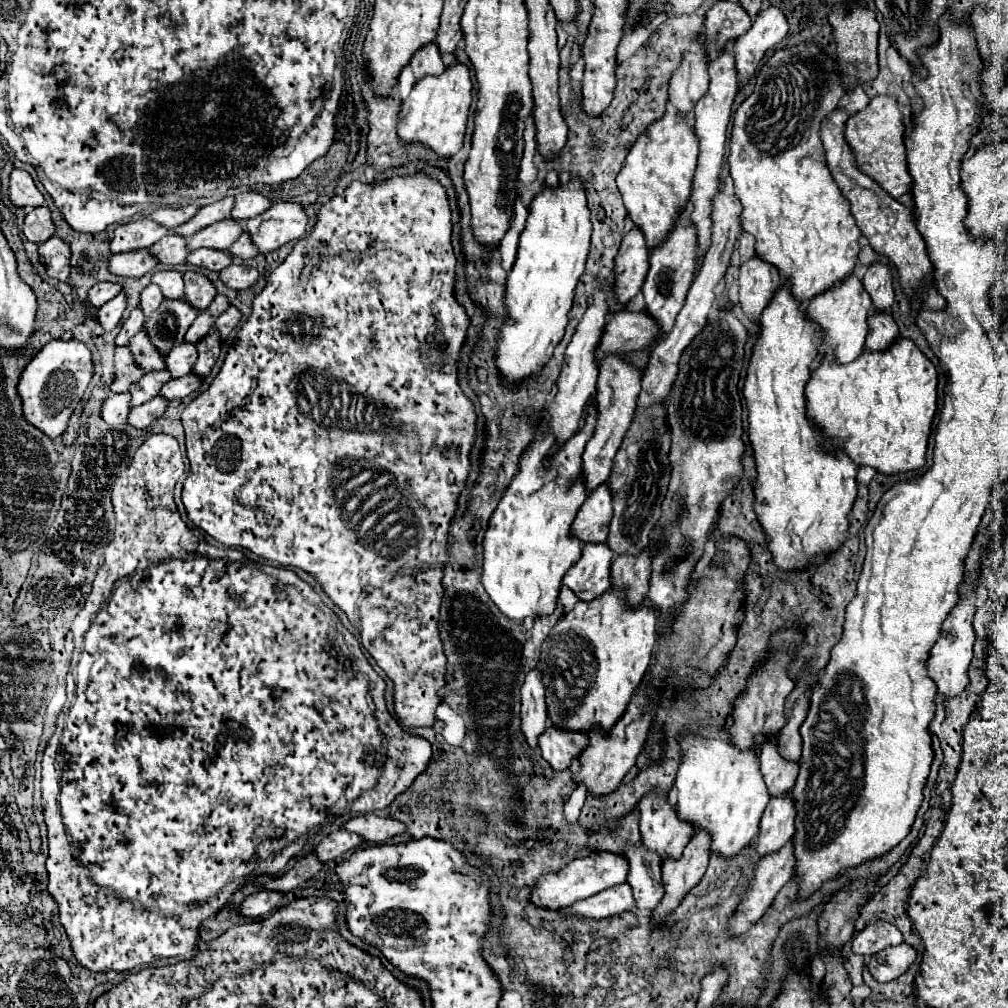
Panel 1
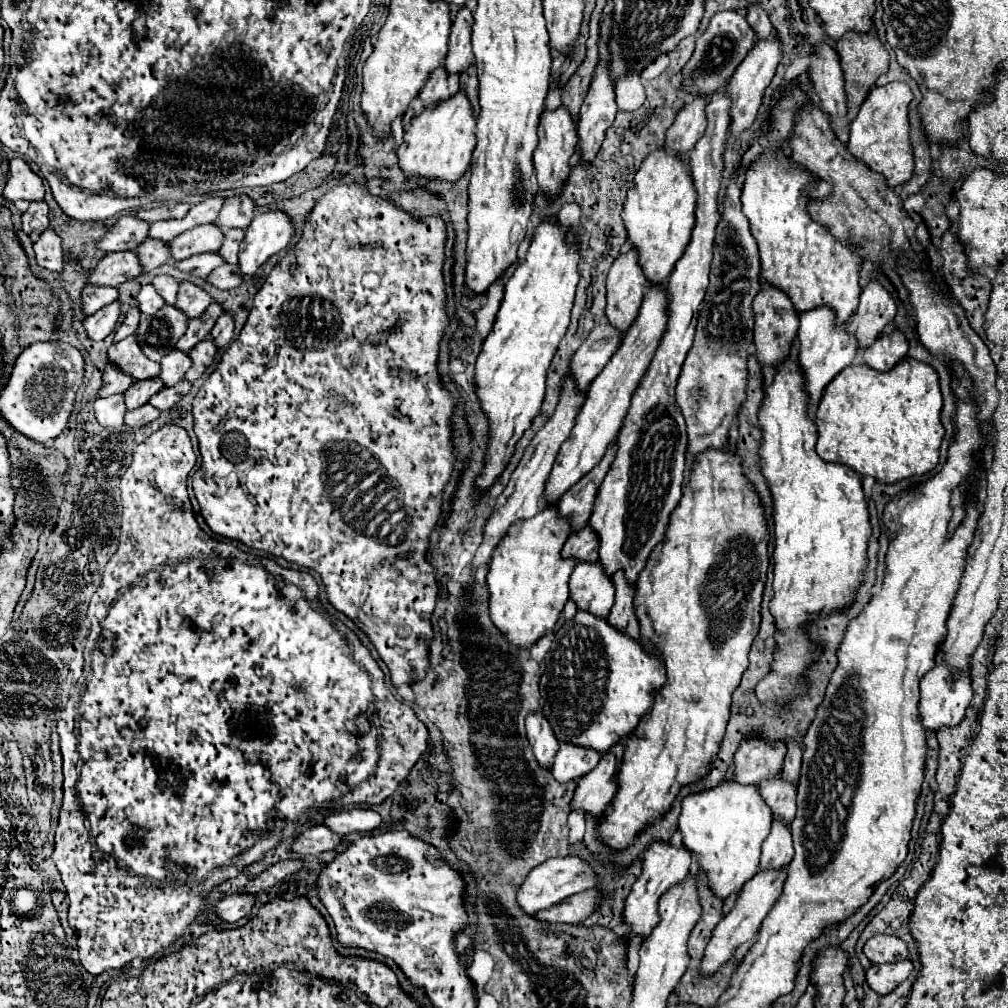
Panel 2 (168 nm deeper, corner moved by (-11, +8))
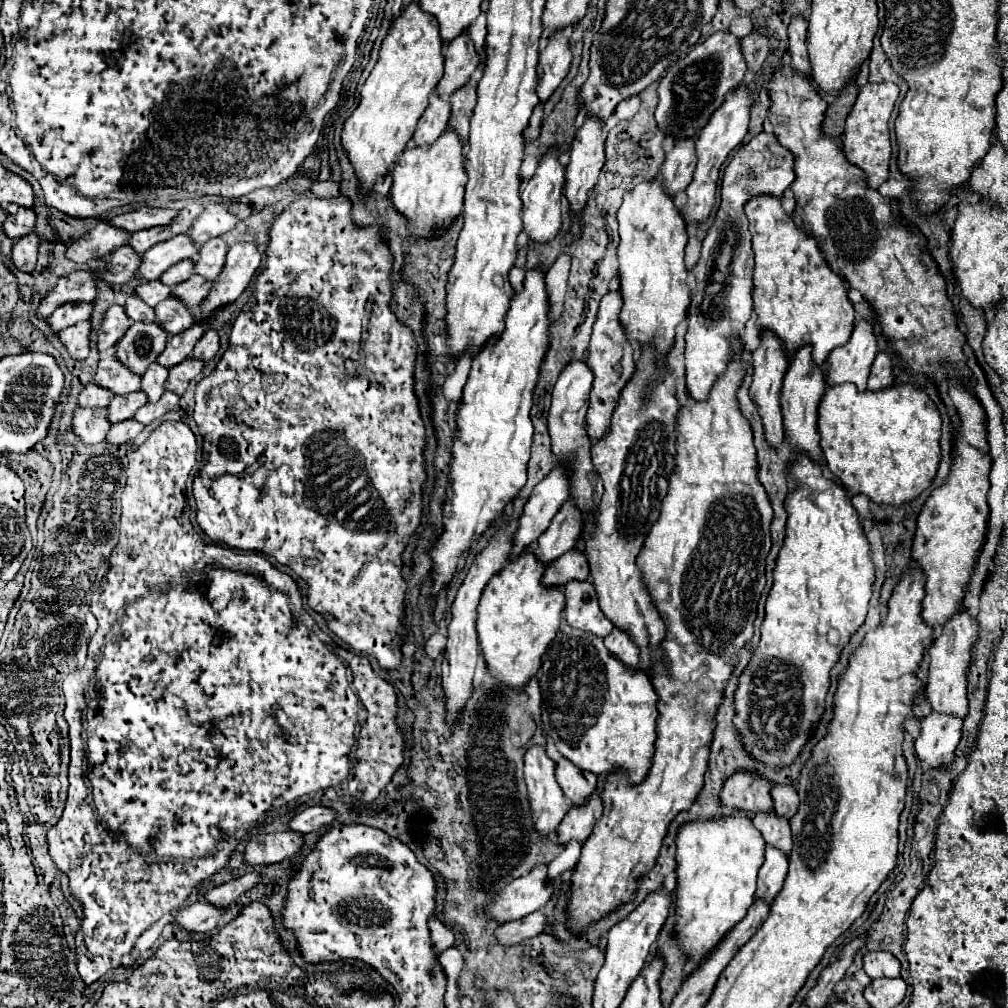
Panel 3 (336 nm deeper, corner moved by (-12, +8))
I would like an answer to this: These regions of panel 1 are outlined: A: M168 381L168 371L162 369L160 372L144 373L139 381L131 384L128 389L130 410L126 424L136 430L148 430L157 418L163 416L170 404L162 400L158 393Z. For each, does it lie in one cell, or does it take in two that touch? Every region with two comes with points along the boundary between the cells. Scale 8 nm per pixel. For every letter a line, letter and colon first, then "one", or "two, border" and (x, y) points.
A: two, border (157, 396), (155, 395), (149, 400), (130, 408)

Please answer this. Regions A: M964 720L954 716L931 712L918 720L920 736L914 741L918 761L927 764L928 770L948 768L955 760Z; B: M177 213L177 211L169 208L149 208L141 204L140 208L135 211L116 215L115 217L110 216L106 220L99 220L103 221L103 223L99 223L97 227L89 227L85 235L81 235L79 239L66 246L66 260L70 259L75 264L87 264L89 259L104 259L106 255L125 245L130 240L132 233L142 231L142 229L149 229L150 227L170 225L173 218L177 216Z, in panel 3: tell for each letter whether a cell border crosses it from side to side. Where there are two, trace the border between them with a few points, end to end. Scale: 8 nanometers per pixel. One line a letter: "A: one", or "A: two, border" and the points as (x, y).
A: one
B: two, border (105, 220), (118, 227), (131, 234)

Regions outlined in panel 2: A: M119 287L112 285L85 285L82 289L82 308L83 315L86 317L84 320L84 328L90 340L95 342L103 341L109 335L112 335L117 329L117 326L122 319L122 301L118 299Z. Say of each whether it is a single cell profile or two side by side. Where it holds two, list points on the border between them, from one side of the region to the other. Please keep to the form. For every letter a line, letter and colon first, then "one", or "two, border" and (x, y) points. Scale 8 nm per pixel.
A: two, border (117, 299), (98, 308), (86, 317)

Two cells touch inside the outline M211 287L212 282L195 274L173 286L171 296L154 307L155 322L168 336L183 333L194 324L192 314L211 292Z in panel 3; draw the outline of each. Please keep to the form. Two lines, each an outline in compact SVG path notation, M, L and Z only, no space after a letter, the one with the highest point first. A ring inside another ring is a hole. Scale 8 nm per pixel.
M191 275L189 279L173 286L171 296L183 302L183 305L190 309L191 312L196 311L199 304L211 292L212 282L204 281L200 275Z
M173 296L167 297L154 307L155 322L167 332L168 336L175 336L189 329L194 322L193 312L187 309L183 302L178 301Z

